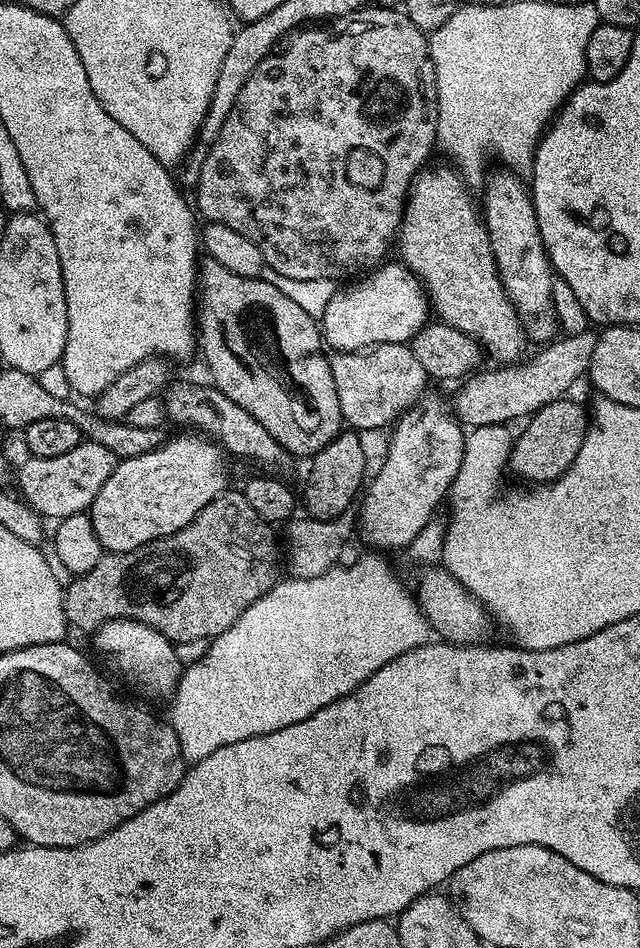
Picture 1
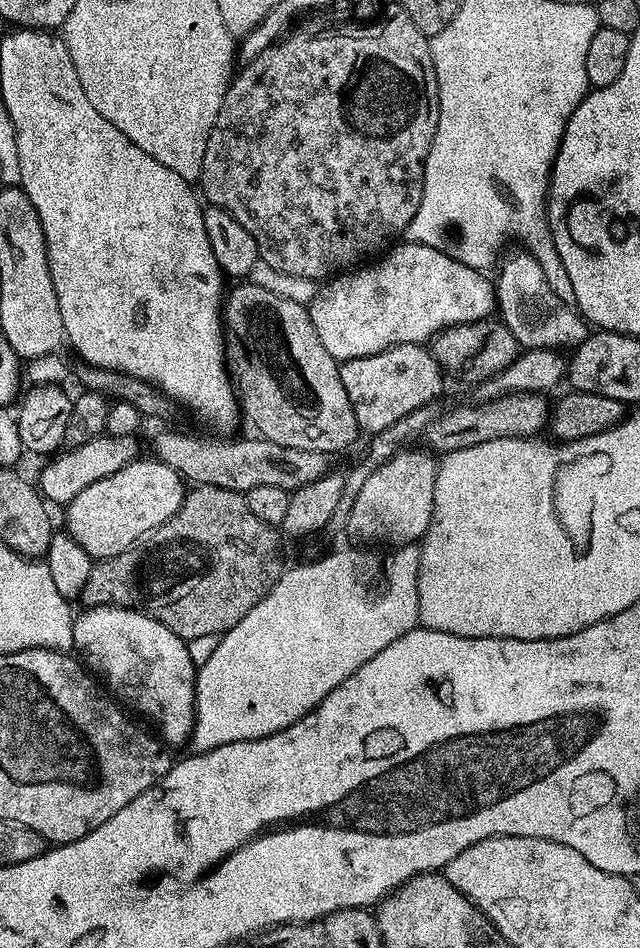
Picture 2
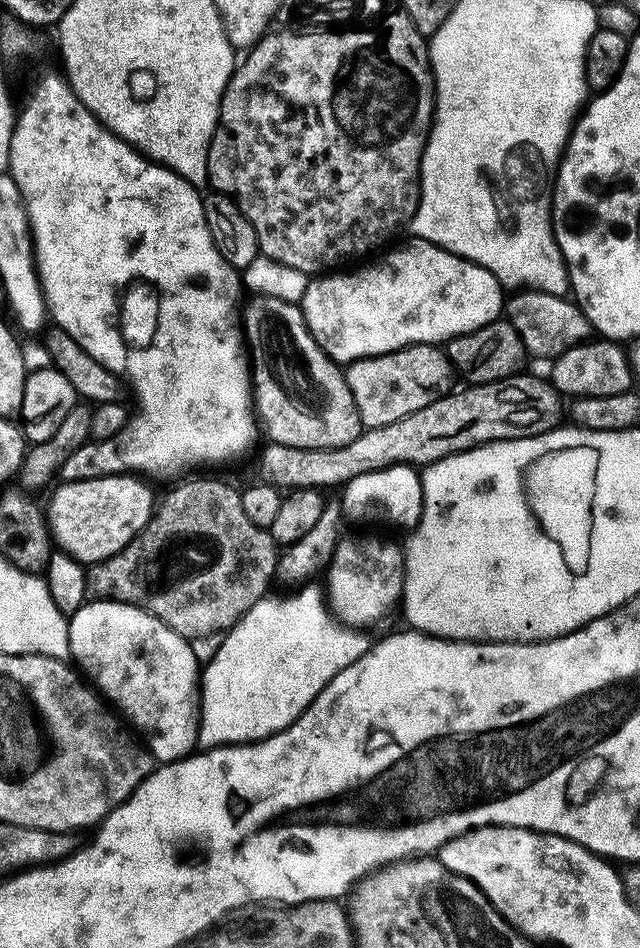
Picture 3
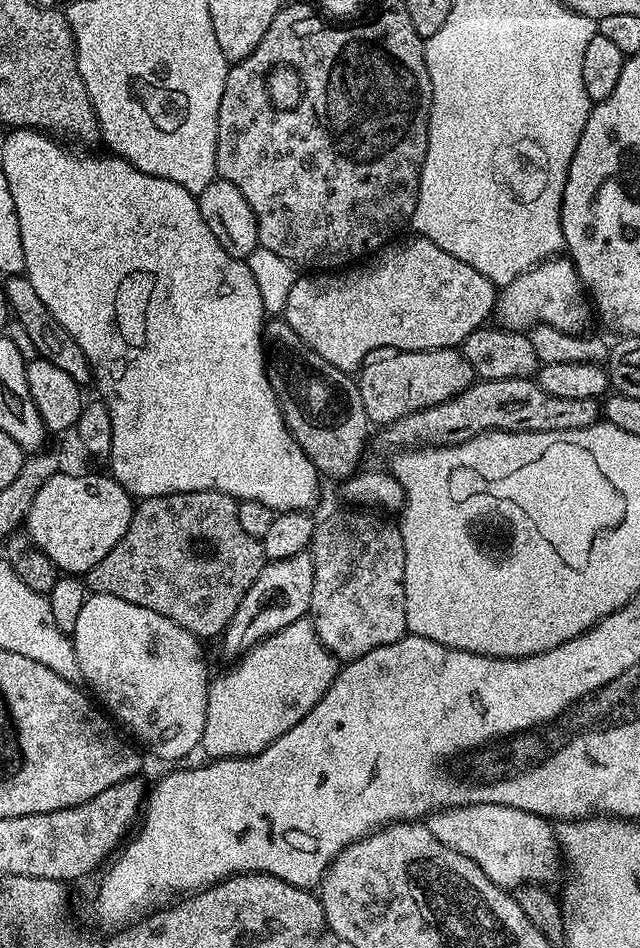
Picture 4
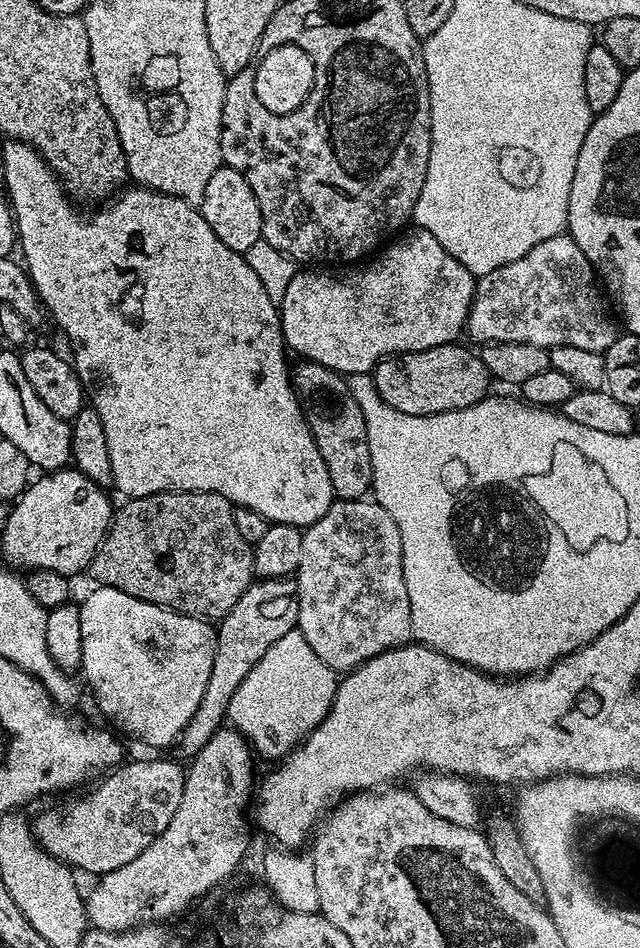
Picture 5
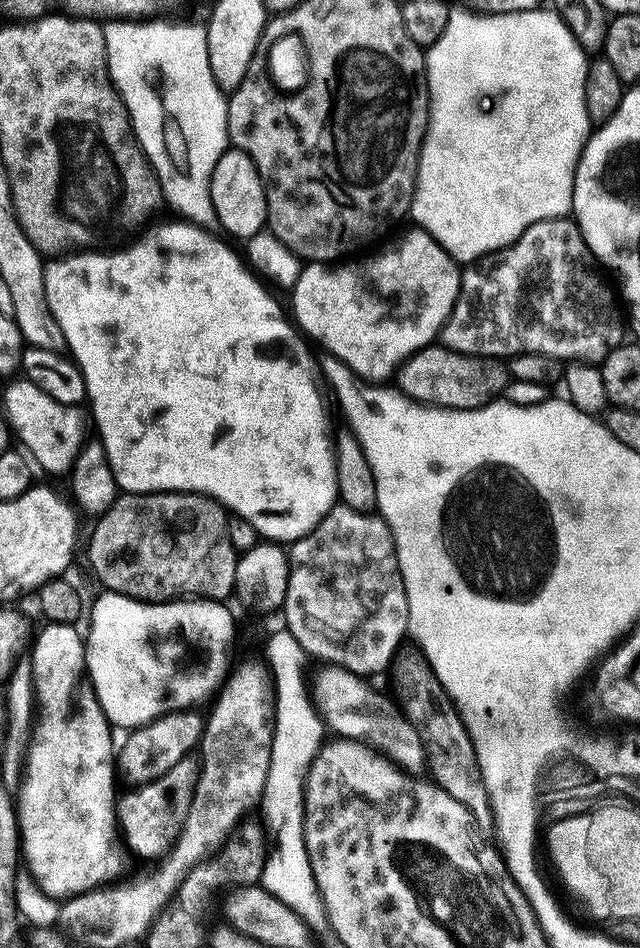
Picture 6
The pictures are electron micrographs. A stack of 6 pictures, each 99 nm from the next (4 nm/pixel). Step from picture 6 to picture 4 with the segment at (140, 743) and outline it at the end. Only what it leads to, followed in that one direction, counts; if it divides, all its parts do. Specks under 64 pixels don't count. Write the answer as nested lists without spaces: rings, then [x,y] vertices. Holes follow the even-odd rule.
[[[305,550],[285,560],[273,560],[265,563],[264,568],[254,578],[250,590],[238,602],[234,618],[224,628],[224,652],[231,658],[239,658],[260,641],[275,632],[293,624],[294,621],[307,617],[312,607],[314,594],[314,566],[311,551]]]

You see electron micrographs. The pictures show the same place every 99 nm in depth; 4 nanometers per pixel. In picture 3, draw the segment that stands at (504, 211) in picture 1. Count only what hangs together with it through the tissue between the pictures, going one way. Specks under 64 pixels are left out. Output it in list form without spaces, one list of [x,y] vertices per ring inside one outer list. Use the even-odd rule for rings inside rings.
[[[520,290],[512,295],[506,300],[506,316],[514,330],[518,330],[529,357],[555,358],[574,345],[585,343],[593,335],[592,323],[571,299],[539,290]]]

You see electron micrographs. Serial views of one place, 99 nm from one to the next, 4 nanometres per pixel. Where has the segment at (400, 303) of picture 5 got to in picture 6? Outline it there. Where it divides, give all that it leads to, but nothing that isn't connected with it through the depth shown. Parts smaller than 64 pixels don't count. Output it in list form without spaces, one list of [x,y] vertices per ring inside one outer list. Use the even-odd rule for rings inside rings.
[[[419,226],[412,228],[410,232],[402,233],[393,244],[385,243],[385,248],[377,256],[365,255],[341,264],[305,263],[300,269],[298,282],[290,290],[290,316],[295,327],[309,341],[317,340],[332,355],[329,357],[346,365],[365,382],[387,381],[384,379],[387,376],[389,379],[408,357],[429,347],[435,341],[432,339],[435,336],[437,339],[443,333],[444,324],[450,318],[454,302],[458,298],[461,265],[436,243],[427,230]]]

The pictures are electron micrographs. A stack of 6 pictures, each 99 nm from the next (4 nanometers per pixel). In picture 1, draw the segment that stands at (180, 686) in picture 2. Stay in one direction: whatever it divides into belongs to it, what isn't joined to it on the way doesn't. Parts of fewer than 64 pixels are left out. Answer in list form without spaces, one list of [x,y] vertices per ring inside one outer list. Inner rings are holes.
[[[111,620],[96,629],[94,633],[94,648],[101,652],[108,659],[108,664],[117,672],[124,676],[124,680],[132,688],[137,688],[140,692],[145,692],[148,696],[171,697],[176,690],[176,683],[180,681],[182,665],[175,657],[175,650],[172,641],[168,640],[158,630],[146,626],[137,620]]]

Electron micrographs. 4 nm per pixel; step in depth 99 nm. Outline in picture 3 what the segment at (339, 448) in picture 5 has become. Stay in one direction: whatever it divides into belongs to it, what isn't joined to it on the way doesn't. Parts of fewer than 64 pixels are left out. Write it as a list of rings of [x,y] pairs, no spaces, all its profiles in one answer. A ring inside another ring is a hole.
[[[253,295],[251,299],[248,308],[246,304],[242,312],[242,331],[250,349],[254,406],[262,421],[263,431],[264,428],[268,431],[267,439],[291,448],[341,448],[354,442],[354,438],[360,436],[362,425],[354,394],[350,394],[345,369],[318,346],[304,321],[303,307],[282,302],[282,298]]]

